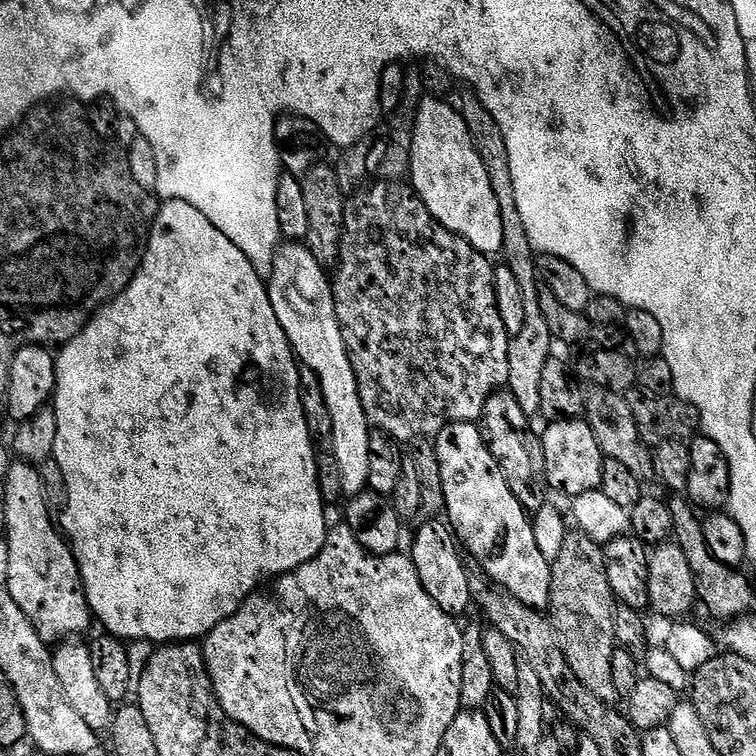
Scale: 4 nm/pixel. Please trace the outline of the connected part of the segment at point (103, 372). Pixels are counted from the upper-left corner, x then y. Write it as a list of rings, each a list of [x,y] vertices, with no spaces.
[[[166,200],[159,205],[152,240],[152,252],[146,257],[144,272],[138,273],[136,284],[131,284],[126,290],[126,294],[113,299],[111,303],[95,313],[87,326],[69,344],[65,344],[59,349],[60,356],[58,352],[55,357],[56,391],[50,408],[55,412],[57,418],[57,438],[54,441],[51,459],[61,470],[62,478],[64,479],[63,491],[68,491],[68,509],[61,514],[60,520],[58,516],[58,524],[68,544],[71,545],[73,556],[80,568],[82,591],[88,599],[93,617],[98,621],[98,624],[100,622],[101,626],[105,628],[104,632],[109,637],[119,637],[124,642],[131,642],[130,640],[153,640],[153,645],[163,646],[169,642],[192,642],[197,638],[203,637],[211,632],[217,624],[222,623],[225,618],[232,615],[248,599],[250,594],[257,591],[261,582],[267,581],[269,578],[279,578],[286,572],[293,572],[298,566],[305,564],[308,560],[312,560],[322,551],[325,542],[328,541],[330,523],[328,524],[327,518],[324,517],[324,500],[320,497],[319,486],[316,485],[316,452],[312,449],[313,433],[308,427],[308,417],[304,414],[304,405],[302,403],[302,387],[300,388],[301,369],[298,367],[298,361],[293,355],[292,349],[289,348],[288,341],[283,338],[275,340],[272,337],[272,332],[264,325],[264,320],[260,317],[260,308],[256,305],[255,298],[252,297],[252,295],[261,297],[265,295],[265,281],[262,282],[256,277],[257,269],[253,267],[244,253],[239,252],[221,232],[217,231],[205,219],[202,213],[194,210],[194,206],[190,206],[181,200]]]

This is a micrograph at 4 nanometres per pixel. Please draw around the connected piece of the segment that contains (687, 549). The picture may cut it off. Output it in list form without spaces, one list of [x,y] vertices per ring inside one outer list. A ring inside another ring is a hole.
[[[674,498],[668,505],[673,515],[673,537],[689,562],[695,580],[697,599],[701,605],[704,604],[714,617],[722,618],[724,622],[747,615],[751,611],[754,594],[749,580],[742,574],[743,571],[724,565],[715,558],[707,544],[704,525],[687,499]]]

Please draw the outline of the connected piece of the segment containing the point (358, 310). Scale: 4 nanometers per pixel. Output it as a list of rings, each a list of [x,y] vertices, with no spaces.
[[[380,189],[371,196],[360,200],[360,214],[362,214],[362,228],[360,228],[360,254],[356,256],[356,246],[348,242],[344,244],[344,263],[339,268],[338,282],[332,286],[332,302],[336,306],[336,323],[340,326],[340,333],[344,339],[344,347],[348,349],[352,361],[352,369],[356,372],[356,385],[360,391],[360,401],[364,413],[368,416],[369,425],[392,437],[397,442],[416,440],[419,436],[435,437],[447,424],[453,422],[472,422],[483,413],[484,388],[488,388],[488,376],[492,370],[500,370],[500,352],[504,358],[512,358],[512,346],[505,323],[502,322],[501,312],[497,308],[495,265],[485,253],[467,247],[465,241],[455,237],[447,228],[441,228],[433,220],[429,212],[425,212],[424,205],[419,199],[403,200],[399,191],[392,194]]]

